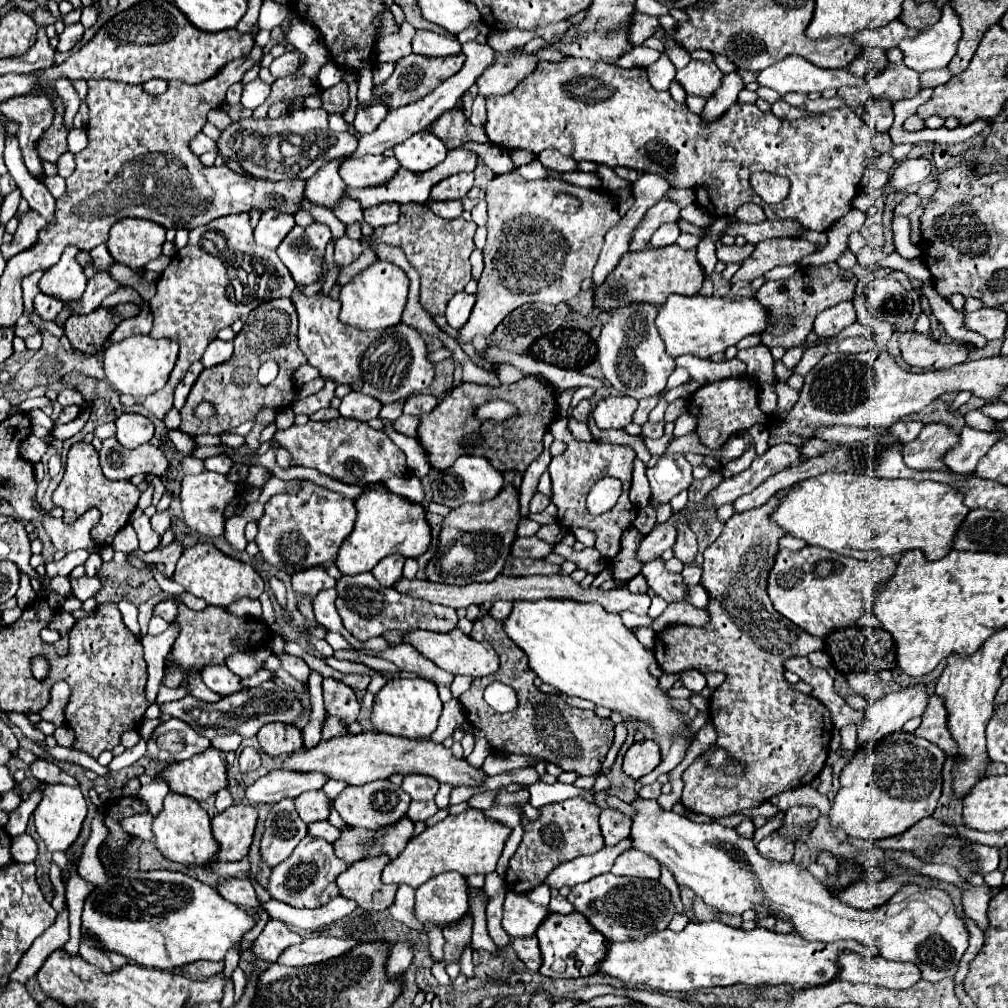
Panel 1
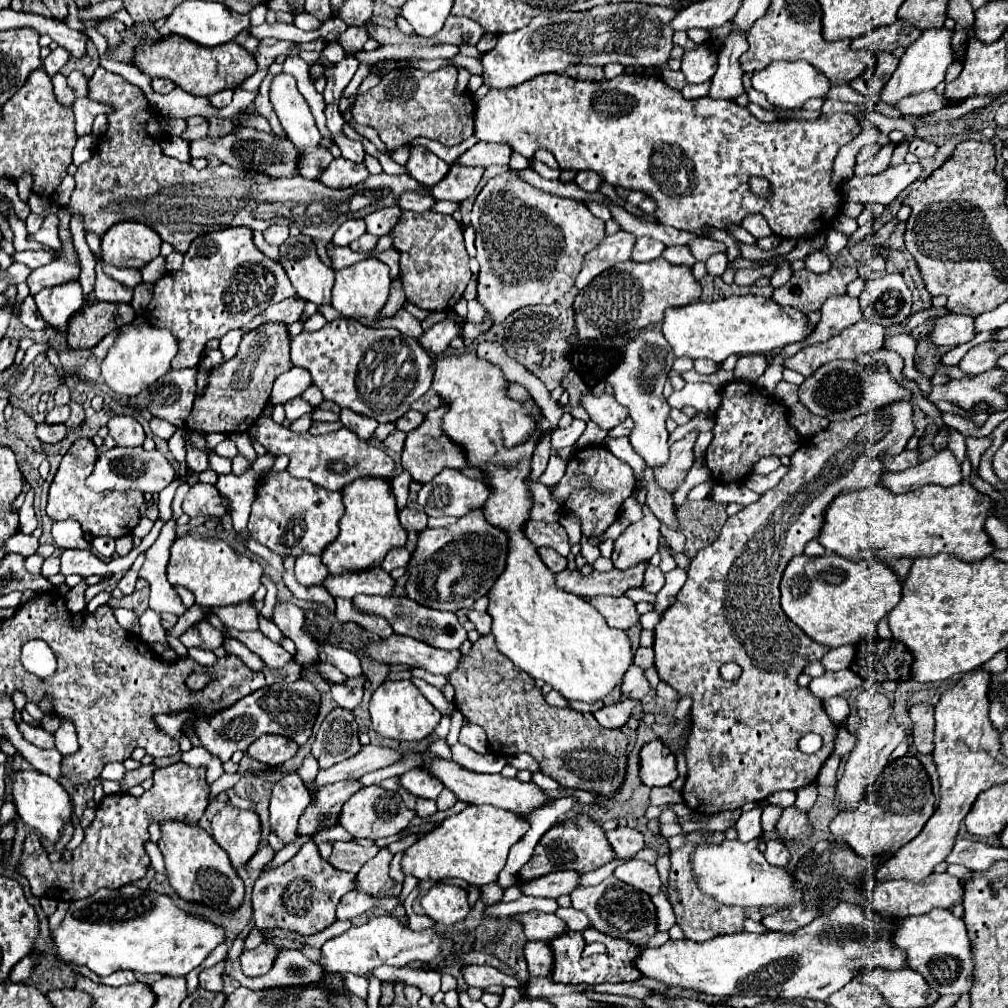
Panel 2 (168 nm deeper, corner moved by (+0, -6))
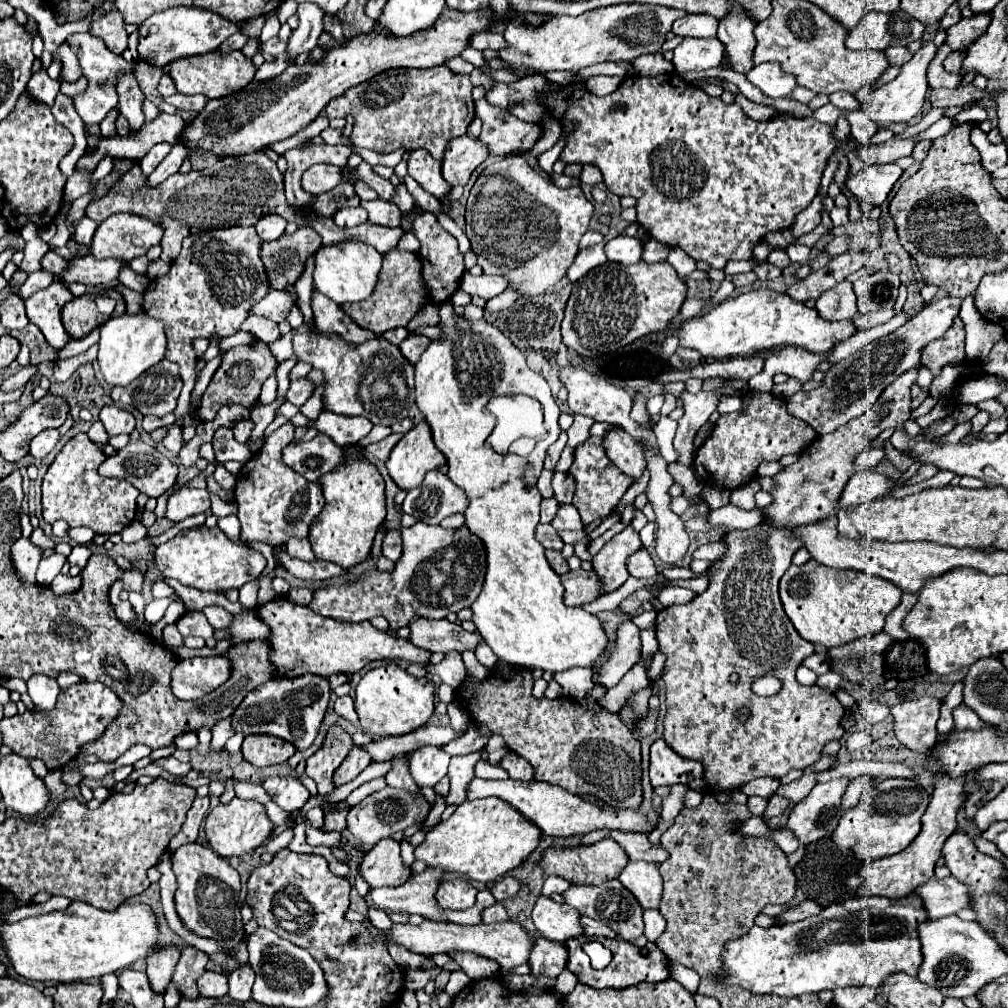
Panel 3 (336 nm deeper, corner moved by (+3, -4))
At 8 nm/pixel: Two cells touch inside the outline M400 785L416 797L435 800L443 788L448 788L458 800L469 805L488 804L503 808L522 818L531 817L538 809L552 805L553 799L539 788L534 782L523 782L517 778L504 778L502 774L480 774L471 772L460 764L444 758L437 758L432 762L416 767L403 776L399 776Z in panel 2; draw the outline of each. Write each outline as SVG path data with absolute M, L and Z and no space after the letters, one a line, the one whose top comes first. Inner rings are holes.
M437 758L432 762L423 764L423 767L436 775L448 790L455 794L458 800L469 805L488 804L503 808L522 818L531 817L538 809L552 805L553 799L539 788L534 782L523 782L517 778L504 778L502 774L480 774L471 772L460 766L460 764L444 758Z
M416 767L405 772L403 776L399 776L399 781L404 789L416 797L432 800L435 800L445 788L444 783L424 767Z

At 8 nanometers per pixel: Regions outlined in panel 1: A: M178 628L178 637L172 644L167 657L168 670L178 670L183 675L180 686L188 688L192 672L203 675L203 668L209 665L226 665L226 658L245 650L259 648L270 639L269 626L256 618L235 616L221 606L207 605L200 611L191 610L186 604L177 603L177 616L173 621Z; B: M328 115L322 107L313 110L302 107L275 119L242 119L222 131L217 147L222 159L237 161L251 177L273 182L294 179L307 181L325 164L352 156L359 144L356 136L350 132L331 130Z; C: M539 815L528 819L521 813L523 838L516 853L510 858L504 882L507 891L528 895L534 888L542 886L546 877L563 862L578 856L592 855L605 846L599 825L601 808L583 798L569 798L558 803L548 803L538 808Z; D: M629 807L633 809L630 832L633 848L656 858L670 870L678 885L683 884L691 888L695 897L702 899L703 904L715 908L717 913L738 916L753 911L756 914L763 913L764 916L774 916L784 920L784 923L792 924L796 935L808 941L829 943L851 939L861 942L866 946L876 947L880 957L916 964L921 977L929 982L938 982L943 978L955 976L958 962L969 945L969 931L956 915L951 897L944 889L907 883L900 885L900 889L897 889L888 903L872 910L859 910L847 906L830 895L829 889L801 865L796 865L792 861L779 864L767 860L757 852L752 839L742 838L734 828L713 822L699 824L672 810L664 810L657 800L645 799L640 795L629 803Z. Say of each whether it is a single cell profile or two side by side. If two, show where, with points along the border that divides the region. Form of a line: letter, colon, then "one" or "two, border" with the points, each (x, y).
A: one
B: one
C: one
D: one

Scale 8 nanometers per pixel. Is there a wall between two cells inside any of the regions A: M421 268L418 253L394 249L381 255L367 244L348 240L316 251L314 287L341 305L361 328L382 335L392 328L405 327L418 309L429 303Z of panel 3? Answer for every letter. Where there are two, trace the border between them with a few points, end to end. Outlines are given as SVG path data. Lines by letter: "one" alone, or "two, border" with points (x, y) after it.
A: two, border (383, 255), (378, 279), (370, 296), (356, 302), (347, 302), (341, 305)

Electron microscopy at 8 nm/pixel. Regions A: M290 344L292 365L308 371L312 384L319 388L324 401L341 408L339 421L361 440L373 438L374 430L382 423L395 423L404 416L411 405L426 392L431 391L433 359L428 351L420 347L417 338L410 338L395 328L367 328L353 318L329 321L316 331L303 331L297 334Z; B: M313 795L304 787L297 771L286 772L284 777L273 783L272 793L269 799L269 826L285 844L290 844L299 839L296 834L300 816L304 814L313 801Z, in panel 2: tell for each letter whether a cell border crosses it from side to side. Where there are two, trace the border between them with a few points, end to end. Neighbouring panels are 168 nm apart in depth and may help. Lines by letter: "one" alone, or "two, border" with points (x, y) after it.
A: two, border (341, 409), (346, 408), (361, 415), (373, 417), (379, 423)
B: one

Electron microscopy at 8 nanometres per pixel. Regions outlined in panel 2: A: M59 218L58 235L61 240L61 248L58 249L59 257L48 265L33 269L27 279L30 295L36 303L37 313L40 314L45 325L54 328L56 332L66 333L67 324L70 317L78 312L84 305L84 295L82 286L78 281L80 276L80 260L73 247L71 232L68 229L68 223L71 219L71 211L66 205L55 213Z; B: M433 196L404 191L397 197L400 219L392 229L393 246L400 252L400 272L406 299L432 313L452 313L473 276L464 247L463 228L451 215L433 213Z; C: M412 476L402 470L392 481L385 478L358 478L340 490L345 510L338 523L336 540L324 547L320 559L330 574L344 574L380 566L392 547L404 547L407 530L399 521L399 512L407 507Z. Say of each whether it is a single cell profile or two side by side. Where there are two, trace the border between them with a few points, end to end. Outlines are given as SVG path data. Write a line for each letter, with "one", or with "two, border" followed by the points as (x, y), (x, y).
A: two, border (77, 281), (66, 281), (44, 287), (33, 297)
B: two, border (401, 211), (416, 211), (430, 211)
C: two, border (390, 481), (389, 485), (398, 513)

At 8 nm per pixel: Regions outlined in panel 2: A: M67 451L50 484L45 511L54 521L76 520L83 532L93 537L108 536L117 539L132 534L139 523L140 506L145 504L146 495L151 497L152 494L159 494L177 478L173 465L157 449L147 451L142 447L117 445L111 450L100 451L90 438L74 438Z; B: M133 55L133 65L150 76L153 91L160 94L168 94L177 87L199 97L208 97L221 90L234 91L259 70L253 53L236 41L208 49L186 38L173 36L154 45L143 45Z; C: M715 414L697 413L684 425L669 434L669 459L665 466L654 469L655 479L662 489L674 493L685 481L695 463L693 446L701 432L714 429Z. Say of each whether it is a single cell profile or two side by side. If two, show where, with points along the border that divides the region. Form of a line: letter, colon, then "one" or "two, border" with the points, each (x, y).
A: two, border (100, 451), (86, 478), (90, 488), (96, 492), (132, 489), (146, 494)
B: two, border (151, 78), (167, 77), (177, 86)
C: two, border (700, 433), (695, 429), (689, 430), (669, 445)

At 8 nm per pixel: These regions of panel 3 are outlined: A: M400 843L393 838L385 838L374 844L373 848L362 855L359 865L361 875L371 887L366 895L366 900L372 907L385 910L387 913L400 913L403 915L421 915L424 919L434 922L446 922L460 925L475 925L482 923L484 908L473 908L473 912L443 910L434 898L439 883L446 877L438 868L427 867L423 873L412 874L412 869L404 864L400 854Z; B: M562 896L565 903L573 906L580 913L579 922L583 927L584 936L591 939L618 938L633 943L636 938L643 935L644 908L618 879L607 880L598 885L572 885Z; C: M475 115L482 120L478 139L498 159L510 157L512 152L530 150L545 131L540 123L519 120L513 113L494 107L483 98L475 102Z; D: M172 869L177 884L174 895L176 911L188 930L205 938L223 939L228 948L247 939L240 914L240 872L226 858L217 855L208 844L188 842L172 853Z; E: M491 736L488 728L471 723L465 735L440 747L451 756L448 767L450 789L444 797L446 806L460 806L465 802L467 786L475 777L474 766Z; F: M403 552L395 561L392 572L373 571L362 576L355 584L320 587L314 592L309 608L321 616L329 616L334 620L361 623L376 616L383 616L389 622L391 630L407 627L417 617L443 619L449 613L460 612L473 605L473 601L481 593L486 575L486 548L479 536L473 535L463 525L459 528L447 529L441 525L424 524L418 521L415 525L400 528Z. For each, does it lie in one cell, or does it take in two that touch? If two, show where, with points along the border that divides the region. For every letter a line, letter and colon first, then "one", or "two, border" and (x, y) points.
A: two, border (412, 874), (401, 885), (371, 888)
B: two, border (580, 914), (583, 913), (598, 919), (610, 927), (618, 937)
C: one
D: one
E: two, border (481, 750), (478, 749), (451, 757)
F: one

